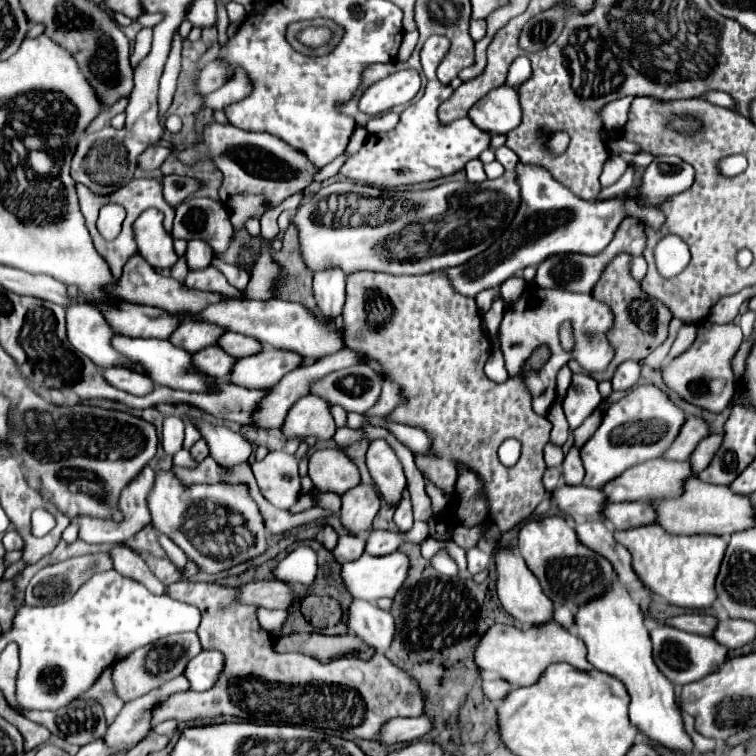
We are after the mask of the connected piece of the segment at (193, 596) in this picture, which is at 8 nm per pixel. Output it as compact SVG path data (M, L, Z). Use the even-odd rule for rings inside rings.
M174 582L166 588L166 596L192 604L200 610L202 622L198 626L198 638L204 650L218 650L224 654L224 668L222 676L218 676L214 688L206 692L182 692L168 696L164 702L154 706L152 712L152 726L164 720L178 720L186 722L190 718L216 718L216 716L236 716L236 718L250 718L258 722L272 722L272 724L298 724L298 726L312 726L314 730L328 730L328 732L348 732L356 738L372 740L376 738L380 726L396 716L420 716L424 702L418 684L400 668L396 668L384 654L374 654L370 660L360 658L336 658L328 664L320 664L312 656L300 654L276 654L272 650L270 634L258 624L256 620L256 606L236 604L234 588L208 584L208 582Z

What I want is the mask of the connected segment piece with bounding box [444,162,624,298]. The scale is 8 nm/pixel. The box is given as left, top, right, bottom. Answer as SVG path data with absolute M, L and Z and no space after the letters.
M518 162L516 182L520 186L520 206L506 232L490 248L466 264L444 270L450 284L454 284L454 290L462 292L462 296L474 298L486 288L498 288L506 278L522 272L526 266L536 266L554 254L578 252L594 256L610 244L618 224L624 218L620 198L606 202L580 200L546 170L542 170L542 166Z

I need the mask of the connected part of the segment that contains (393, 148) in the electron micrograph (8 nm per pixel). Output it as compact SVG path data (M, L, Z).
M432 36L424 42L420 50L422 69L427 79L424 94L418 102L410 104L394 130L370 134L366 144L358 154L346 160L340 168L340 174L352 182L376 186L376 188L398 188L398 186L412 186L422 182L432 182L442 176L450 176L460 172L466 162L478 158L484 150L490 148L490 132L480 130L470 118L456 120L448 126L438 126L436 110L438 106L450 98L452 88L438 82L436 70L442 56L448 50L448 40L442 36Z

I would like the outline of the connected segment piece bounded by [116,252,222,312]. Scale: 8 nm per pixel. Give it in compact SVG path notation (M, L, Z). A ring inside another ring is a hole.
M138 252L128 258L128 262L122 268L122 278L118 282L116 294L122 296L124 300L134 300L136 304L150 304L164 308L166 312L200 312L206 308L206 304L212 304L222 298L222 294L212 294L212 292L200 292L200 290L190 290L188 286L176 282L174 278L162 276L158 270L154 270Z

